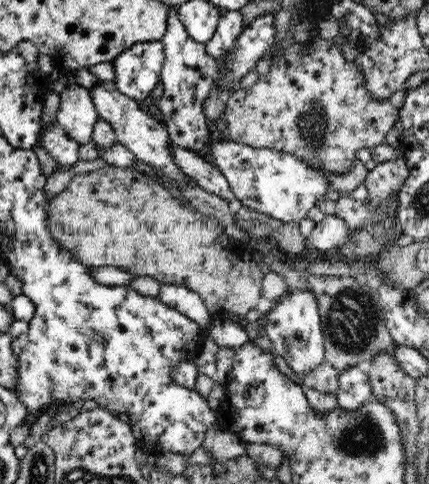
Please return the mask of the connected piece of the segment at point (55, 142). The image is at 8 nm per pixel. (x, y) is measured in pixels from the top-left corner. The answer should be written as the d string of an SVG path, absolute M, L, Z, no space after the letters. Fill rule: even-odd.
M57 122L45 124L45 128L46 132L41 132L38 144L42 144L45 150L56 160L56 170L67 170L68 166L75 164L79 159L80 144L71 139L65 128Z

